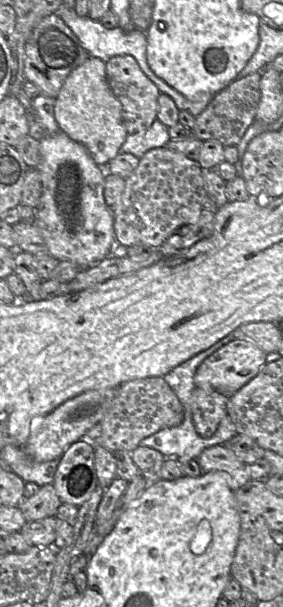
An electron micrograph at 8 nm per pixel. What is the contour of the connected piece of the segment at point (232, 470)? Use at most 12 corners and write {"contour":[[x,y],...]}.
{"contour":[[225,445],[210,446],[197,461],[203,472],[221,472],[236,491],[250,465]]}

